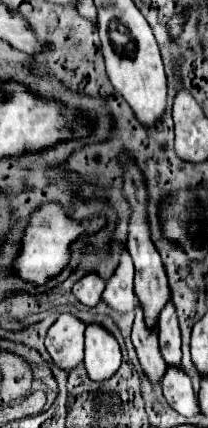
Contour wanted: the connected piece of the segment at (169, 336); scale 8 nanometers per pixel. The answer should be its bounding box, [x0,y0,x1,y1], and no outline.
[159,299,181,365]

